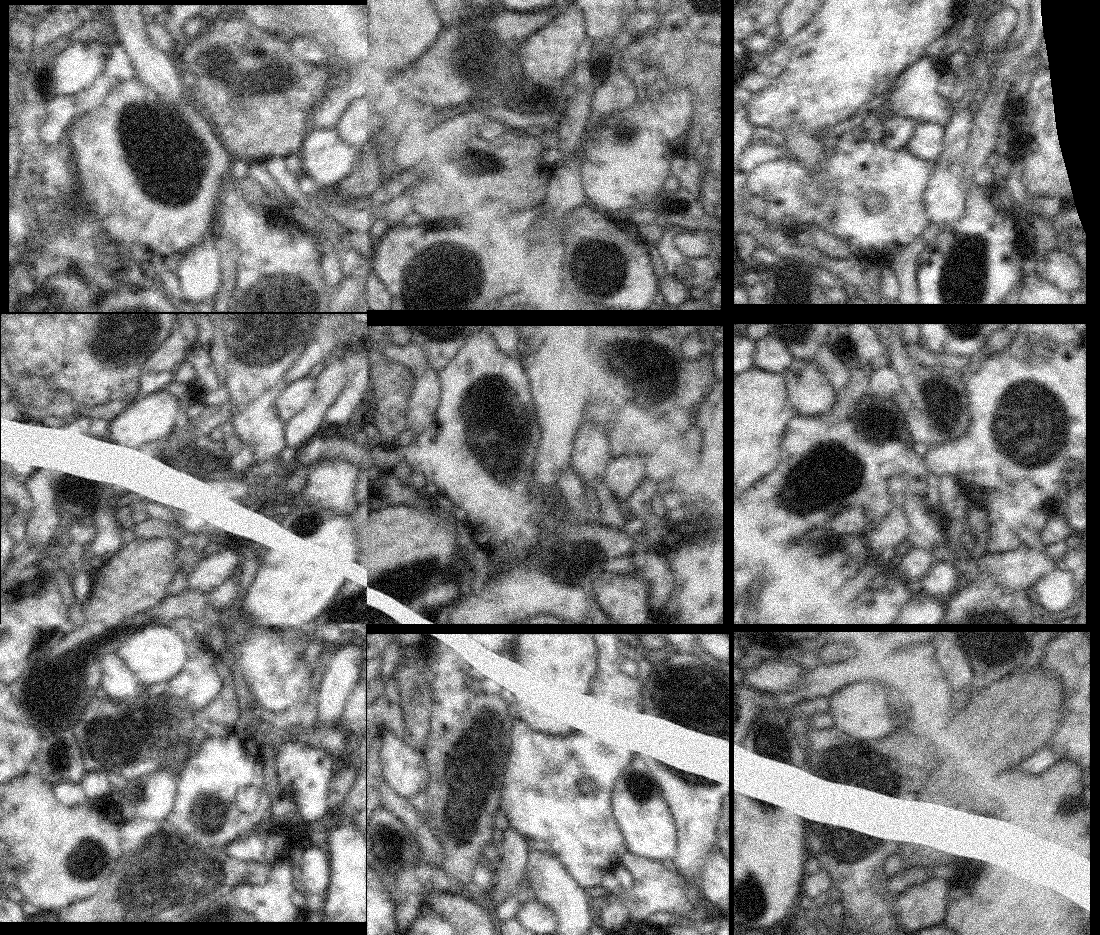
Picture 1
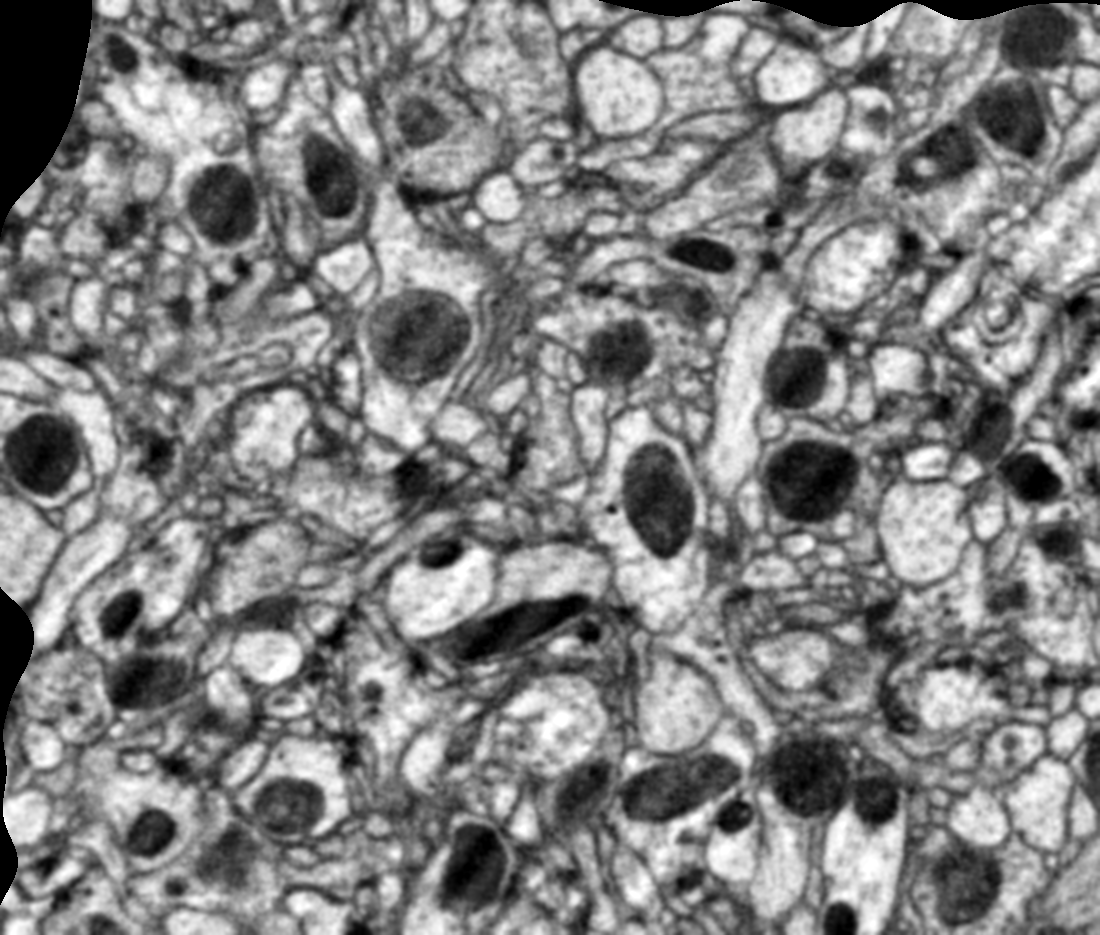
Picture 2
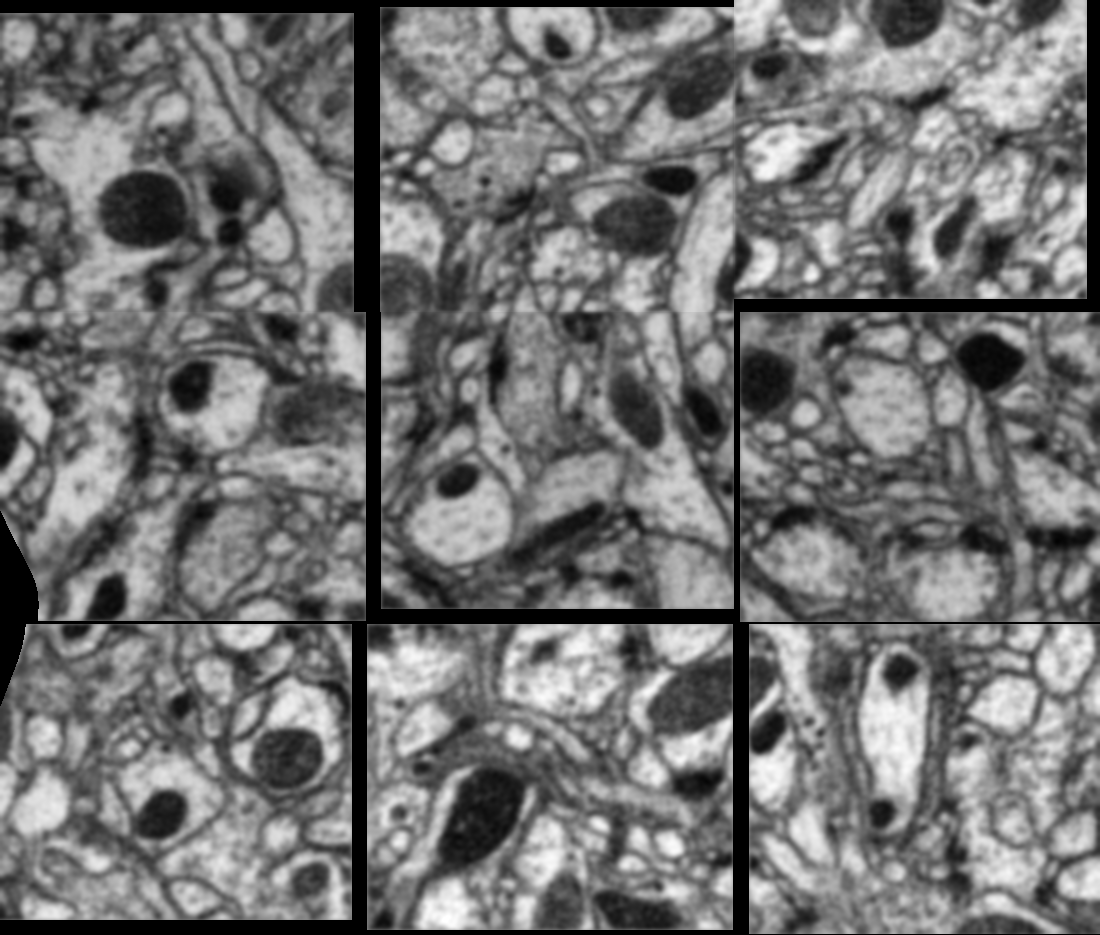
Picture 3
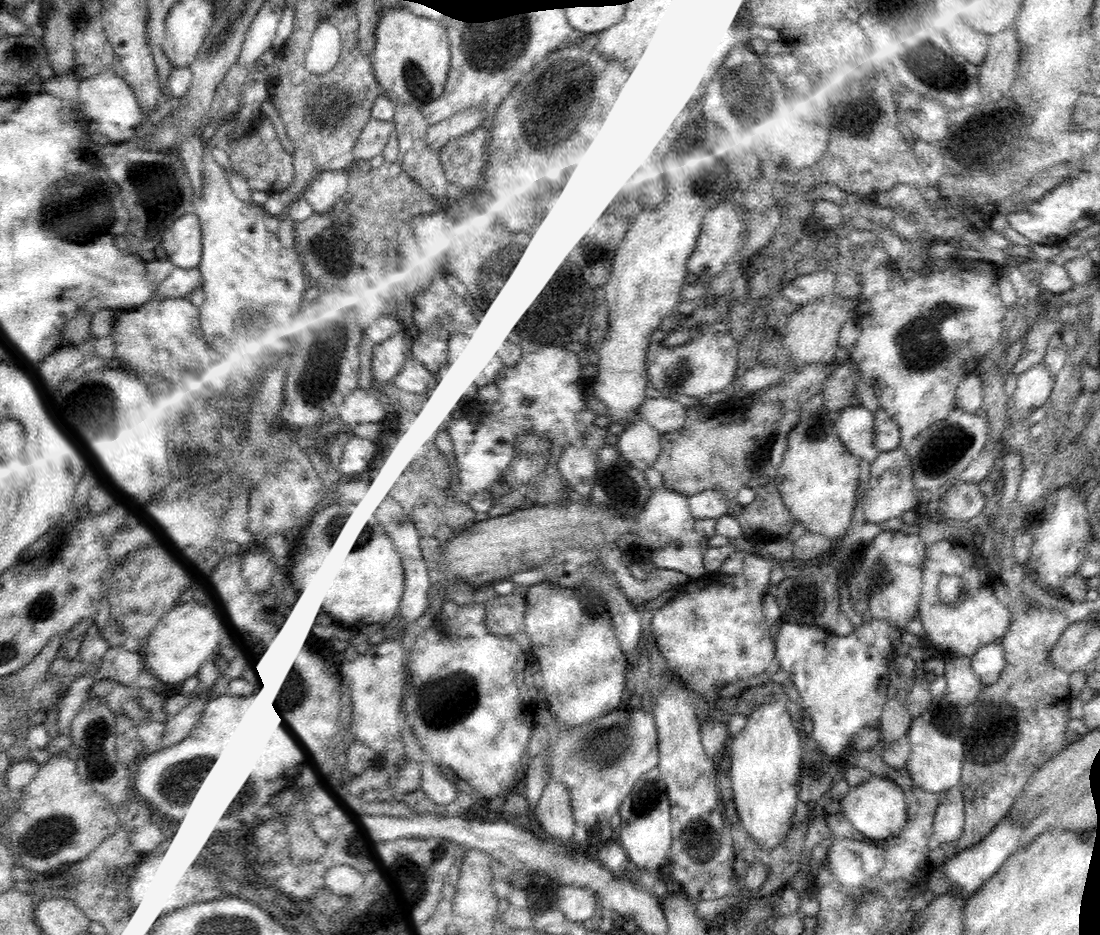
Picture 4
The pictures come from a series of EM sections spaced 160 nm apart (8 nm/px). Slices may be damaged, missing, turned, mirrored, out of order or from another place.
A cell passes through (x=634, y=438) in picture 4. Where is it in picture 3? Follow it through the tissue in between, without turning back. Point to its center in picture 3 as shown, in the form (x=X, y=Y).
(x=709, y=363)

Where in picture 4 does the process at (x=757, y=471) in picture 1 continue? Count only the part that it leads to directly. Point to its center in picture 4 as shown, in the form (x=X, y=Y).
(x=819, y=483)

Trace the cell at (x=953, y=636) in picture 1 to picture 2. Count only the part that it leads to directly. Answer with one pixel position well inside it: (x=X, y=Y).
(x=1083, y=818)

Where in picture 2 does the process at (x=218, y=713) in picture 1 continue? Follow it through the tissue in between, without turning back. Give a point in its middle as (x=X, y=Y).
(x=329, y=716)

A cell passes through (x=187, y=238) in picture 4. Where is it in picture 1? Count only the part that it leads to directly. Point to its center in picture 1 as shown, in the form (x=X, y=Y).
(x=199, y=277)

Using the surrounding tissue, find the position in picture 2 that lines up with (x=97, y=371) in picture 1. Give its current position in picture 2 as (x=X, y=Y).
(x=235, y=344)

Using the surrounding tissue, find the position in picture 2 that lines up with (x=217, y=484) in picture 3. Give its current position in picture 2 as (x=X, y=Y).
(x=252, y=514)

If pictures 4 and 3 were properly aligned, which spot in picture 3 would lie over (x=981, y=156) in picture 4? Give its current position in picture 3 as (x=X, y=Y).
(x=1044, y=26)

